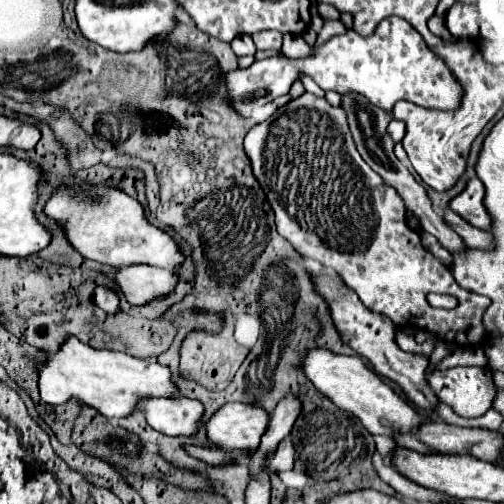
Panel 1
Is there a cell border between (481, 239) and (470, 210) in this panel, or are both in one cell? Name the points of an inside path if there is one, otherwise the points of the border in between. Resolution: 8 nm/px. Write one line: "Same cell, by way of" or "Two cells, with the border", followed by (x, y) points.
Two cells, with the border (449, 208), (457, 212), (469, 224), (481, 230), (490, 231)

